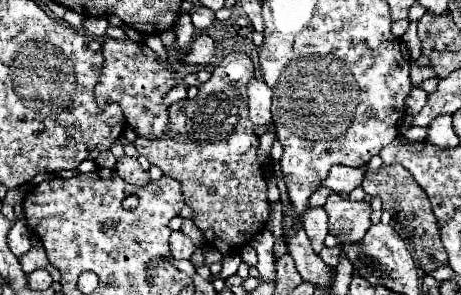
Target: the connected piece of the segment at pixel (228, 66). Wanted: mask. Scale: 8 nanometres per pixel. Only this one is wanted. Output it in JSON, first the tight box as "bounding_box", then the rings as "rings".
{"bounding_box":[135,52,269,254],"rings":[[[243,52],[227,54],[221,64],[213,70],[211,80],[199,88],[197,98],[185,98],[171,104],[169,114],[169,132],[161,140],[137,138],[135,148],[151,164],[159,166],[165,176],[177,178],[181,182],[181,192],[185,194],[185,204],[193,210],[193,222],[203,232],[205,240],[217,248],[221,254],[231,252],[229,248],[239,248],[249,244],[253,236],[267,226],[269,220],[269,200],[267,184],[261,172],[261,162],[257,160],[259,136],[253,130],[247,114],[247,82],[255,78],[253,62]]]}

